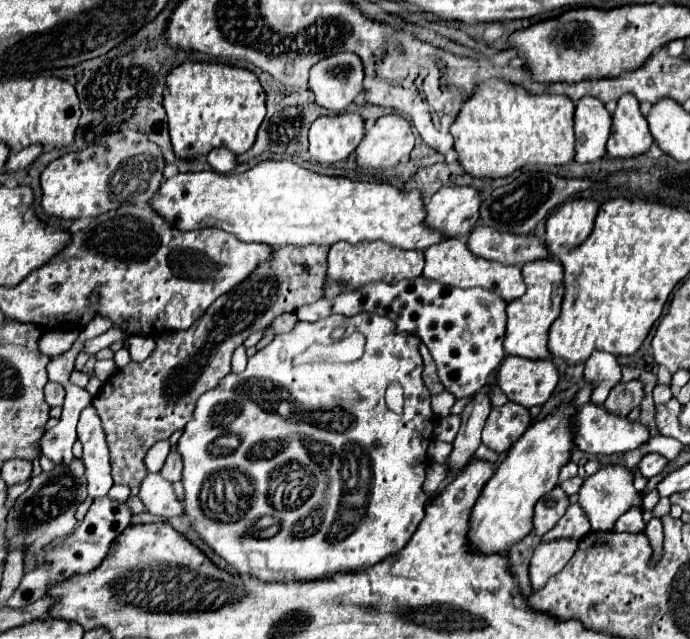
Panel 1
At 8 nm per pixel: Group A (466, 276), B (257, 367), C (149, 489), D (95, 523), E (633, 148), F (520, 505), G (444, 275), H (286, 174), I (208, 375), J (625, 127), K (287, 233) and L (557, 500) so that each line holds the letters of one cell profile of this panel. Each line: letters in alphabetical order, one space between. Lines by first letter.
A G
B
C
D
E J
F
H K
I
L

